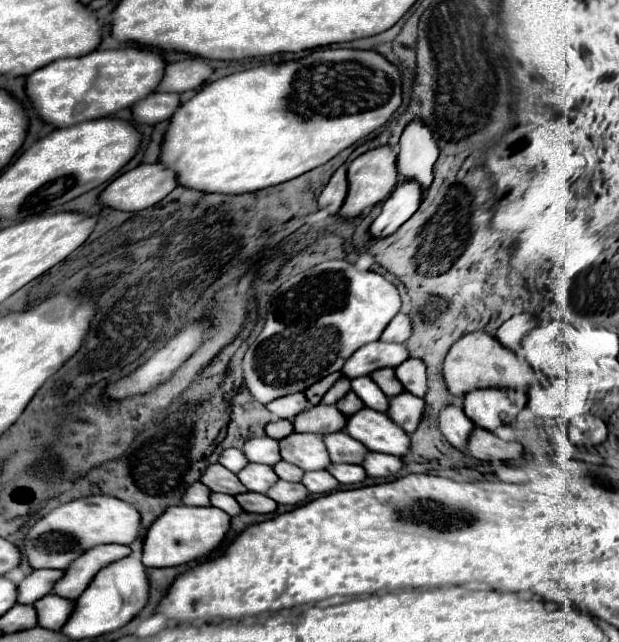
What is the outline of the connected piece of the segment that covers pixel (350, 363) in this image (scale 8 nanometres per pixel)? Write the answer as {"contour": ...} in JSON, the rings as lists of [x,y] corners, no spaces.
{"contour":[[[381,340],[371,342],[363,348],[359,348],[343,366],[343,374],[347,378],[359,378],[359,376],[369,376],[379,368],[397,368],[397,360],[407,360],[409,352],[405,344],[385,344]]]}

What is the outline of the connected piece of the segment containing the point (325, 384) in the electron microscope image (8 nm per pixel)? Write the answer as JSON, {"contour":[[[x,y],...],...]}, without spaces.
{"contour":[[[335,372],[335,374],[329,374],[329,376],[325,376],[323,380],[319,380],[319,382],[315,382],[313,386],[309,386],[307,388],[307,392],[305,392],[305,396],[307,396],[307,400],[311,402],[311,404],[319,404],[321,402],[321,398],[325,396],[325,392],[339,380],[339,378],[343,378],[343,374],[341,372]]]}

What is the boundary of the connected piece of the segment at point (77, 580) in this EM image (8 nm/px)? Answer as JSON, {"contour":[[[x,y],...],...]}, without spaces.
{"contour":[[[111,544],[111,546],[97,546],[95,550],[87,550],[87,554],[79,556],[79,560],[67,568],[65,576],[55,584],[53,592],[77,600],[87,590],[87,586],[91,584],[91,580],[97,576],[99,570],[127,556],[131,556],[129,546]]]}

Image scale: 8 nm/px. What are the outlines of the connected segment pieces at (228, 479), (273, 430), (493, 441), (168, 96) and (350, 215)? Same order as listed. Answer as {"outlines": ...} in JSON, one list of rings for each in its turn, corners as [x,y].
{"outlines":[[[[211,464],[205,474],[201,476],[201,482],[211,490],[211,492],[225,492],[225,494],[243,494],[245,488],[243,484],[239,482],[239,478],[229,472],[225,466],[221,464]]],[[[277,420],[277,422],[271,422],[265,426],[265,432],[269,438],[275,438],[275,440],[281,440],[281,438],[287,438],[291,432],[293,432],[293,424],[289,420]]],[[[479,428],[473,430],[467,442],[467,450],[473,458],[485,460],[485,462],[493,462],[493,460],[507,462],[507,460],[517,460],[523,456],[523,446],[519,442],[503,442],[495,434],[487,430],[479,430]]],[[[155,92],[143,98],[143,102],[137,102],[133,106],[133,114],[137,122],[143,124],[157,124],[161,120],[171,118],[171,114],[181,106],[179,94],[173,92]]],[[[381,146],[381,148],[375,148],[367,154],[363,154],[363,156],[355,158],[349,164],[349,172],[347,172],[349,190],[347,190],[347,198],[345,198],[343,206],[337,212],[343,220],[353,220],[353,218],[363,216],[363,212],[367,208],[373,208],[375,204],[387,200],[393,194],[393,190],[399,182],[399,176],[397,176],[397,170],[395,170],[395,158],[397,158],[397,148]]]]}

